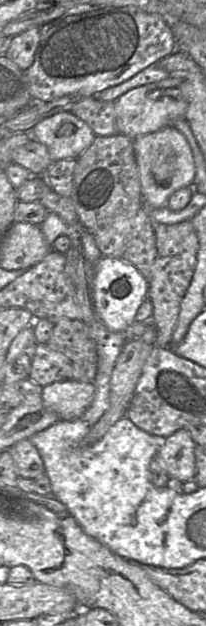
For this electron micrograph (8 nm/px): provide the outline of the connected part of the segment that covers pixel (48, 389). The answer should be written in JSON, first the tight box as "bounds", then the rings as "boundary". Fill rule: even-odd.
{"bounds":[42,381,96,420],"boundary":[[[62,381],[54,382],[43,387],[42,403],[47,408],[55,411],[60,420],[76,420],[80,418],[87,408],[91,405],[96,391],[96,386],[93,382],[79,381]]]}

